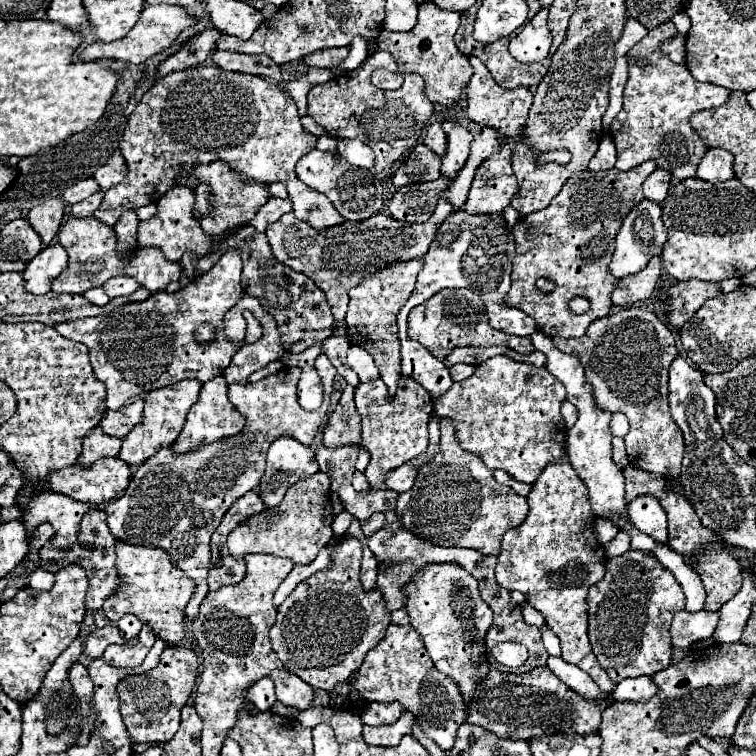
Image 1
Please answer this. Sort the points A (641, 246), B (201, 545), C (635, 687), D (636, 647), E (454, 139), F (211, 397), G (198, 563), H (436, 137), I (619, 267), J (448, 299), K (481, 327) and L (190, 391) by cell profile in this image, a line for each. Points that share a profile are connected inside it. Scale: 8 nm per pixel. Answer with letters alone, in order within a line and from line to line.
A I
B G
C
D
E
F
H
J K
L

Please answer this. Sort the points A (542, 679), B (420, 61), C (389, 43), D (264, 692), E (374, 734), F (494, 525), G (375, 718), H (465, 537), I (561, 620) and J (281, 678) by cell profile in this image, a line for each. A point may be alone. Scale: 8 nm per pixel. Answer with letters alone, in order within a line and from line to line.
A
B C
D
E
F H
G
I
J

